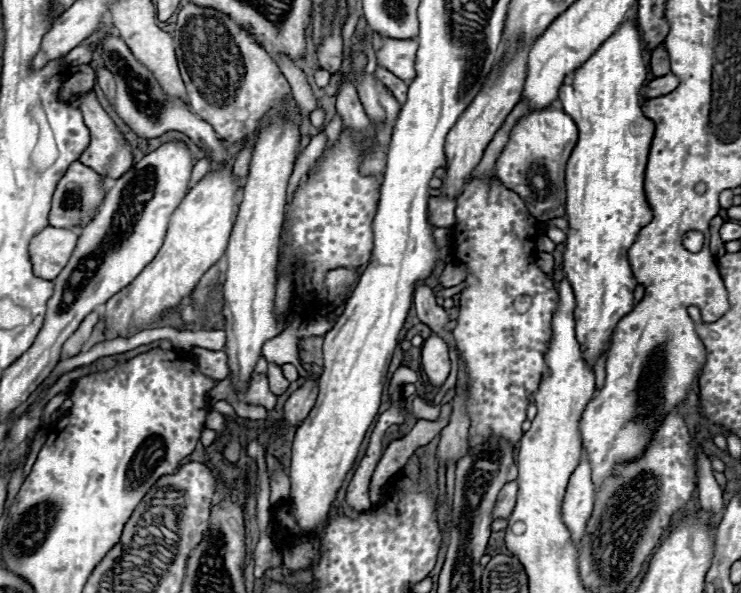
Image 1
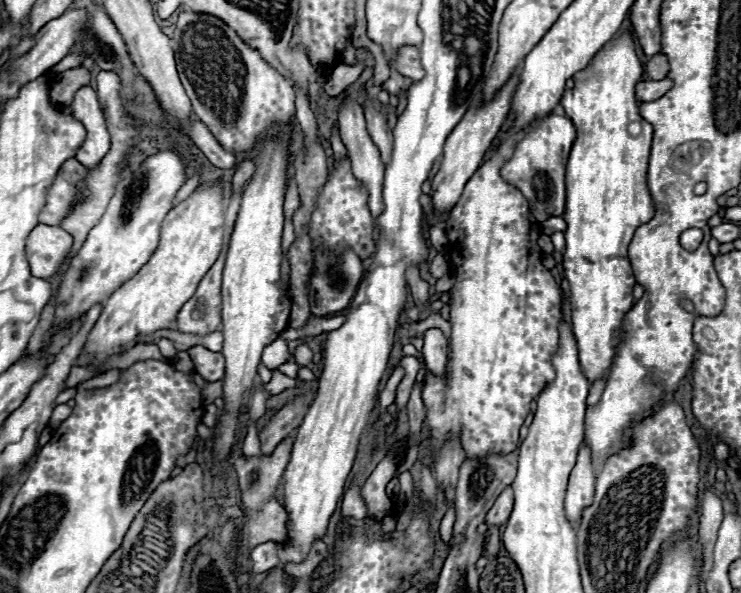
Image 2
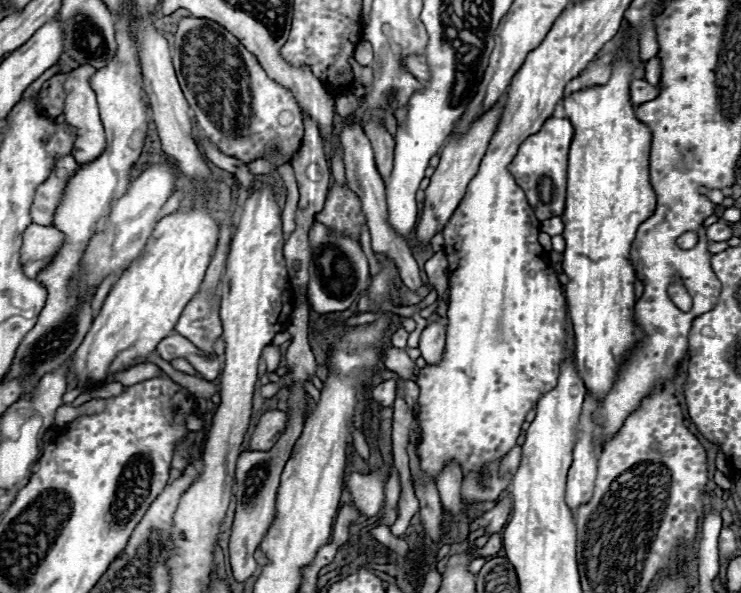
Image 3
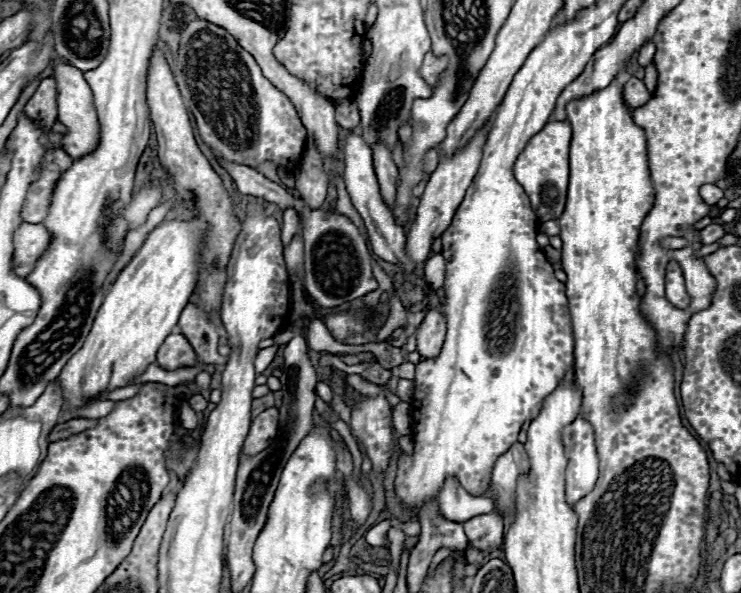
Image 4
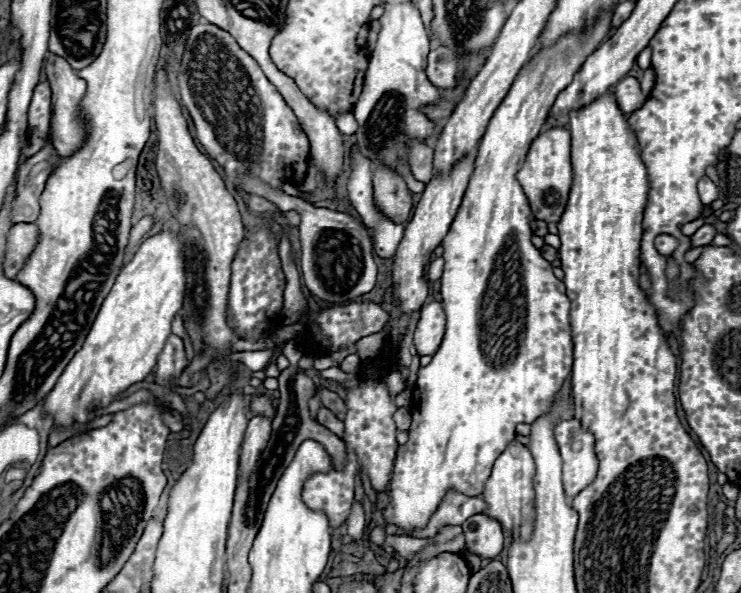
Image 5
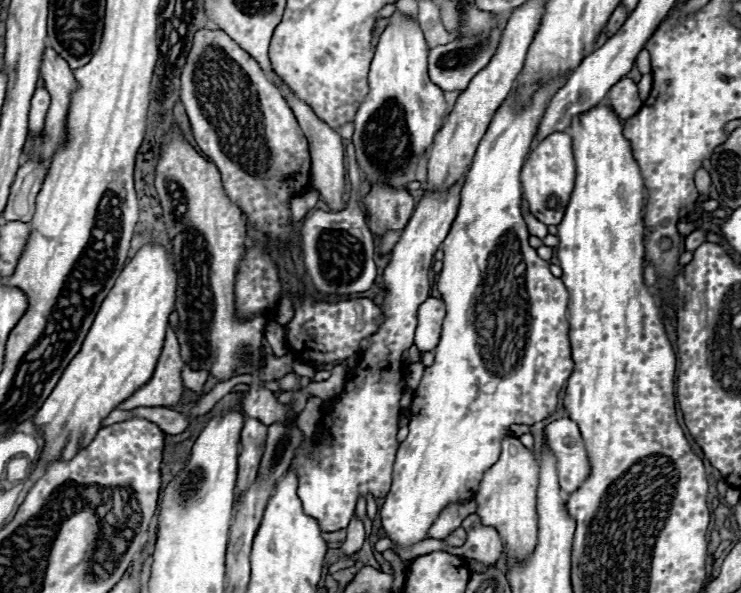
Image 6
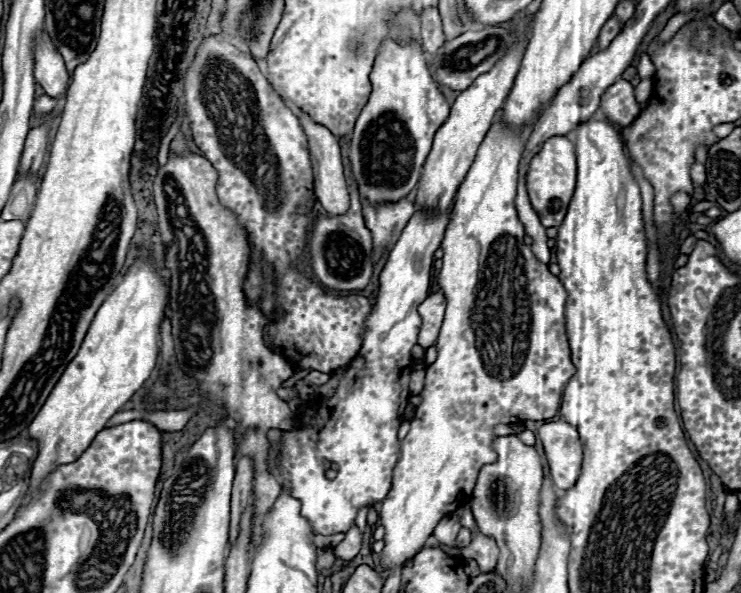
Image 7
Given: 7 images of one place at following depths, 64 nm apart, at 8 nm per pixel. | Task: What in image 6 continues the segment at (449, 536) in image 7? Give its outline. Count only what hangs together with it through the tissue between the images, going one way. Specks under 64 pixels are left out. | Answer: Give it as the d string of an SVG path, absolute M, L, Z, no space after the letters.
M470 498L470 500L460 500L456 504L450 504L448 508L444 508L444 512L436 518L436 522L432 524L428 536L430 538L438 538L438 540L444 540L448 538L456 528L460 528L462 520L468 516L468 514L474 514L476 512L476 502Z

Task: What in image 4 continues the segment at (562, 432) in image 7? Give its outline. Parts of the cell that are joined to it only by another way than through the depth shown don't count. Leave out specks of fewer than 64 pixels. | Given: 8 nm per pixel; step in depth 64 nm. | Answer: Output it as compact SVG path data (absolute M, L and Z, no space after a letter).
M576 418L572 424L564 426L562 442L568 458L566 500L568 504L574 504L594 488L598 478L594 430L584 418Z

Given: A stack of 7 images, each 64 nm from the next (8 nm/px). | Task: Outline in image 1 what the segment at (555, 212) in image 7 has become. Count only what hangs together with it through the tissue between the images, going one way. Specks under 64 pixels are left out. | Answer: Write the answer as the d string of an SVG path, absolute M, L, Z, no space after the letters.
M554 108L526 114L510 132L510 140L496 160L496 176L500 182L522 196L530 214L540 220L562 218L566 214L566 190L564 190L564 168L572 148L578 140L578 128L574 120Z

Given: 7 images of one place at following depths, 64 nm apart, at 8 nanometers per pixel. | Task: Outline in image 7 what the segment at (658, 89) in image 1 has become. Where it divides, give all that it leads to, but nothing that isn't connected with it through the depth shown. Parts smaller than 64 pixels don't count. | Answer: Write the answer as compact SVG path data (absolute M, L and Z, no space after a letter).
M626 80L614 82L600 98L600 110L606 114L610 122L614 122L620 130L626 130L632 120L636 120L640 108L634 100L634 88Z

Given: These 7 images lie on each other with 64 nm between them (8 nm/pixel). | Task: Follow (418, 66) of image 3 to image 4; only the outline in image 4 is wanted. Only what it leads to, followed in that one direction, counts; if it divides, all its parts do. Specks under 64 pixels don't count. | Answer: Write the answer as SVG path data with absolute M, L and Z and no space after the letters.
M426 54L424 64L420 68L422 78L430 84L436 86L440 82L440 74L444 72L444 68L448 68L448 56L434 56L434 54Z

